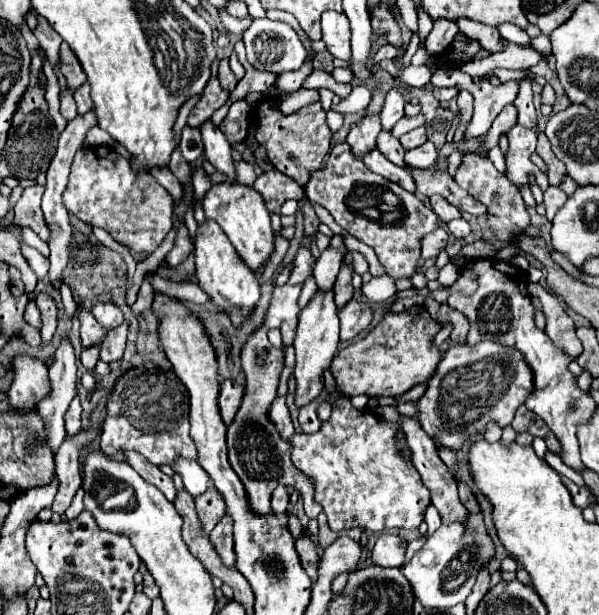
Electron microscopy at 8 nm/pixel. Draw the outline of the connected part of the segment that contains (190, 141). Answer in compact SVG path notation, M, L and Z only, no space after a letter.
M188 125L182 129L180 151L182 151L182 155L184 155L184 159L186 159L188 163L192 163L194 159L198 159L198 157L202 155L204 147L202 147L202 135L200 135L198 129L188 127Z

